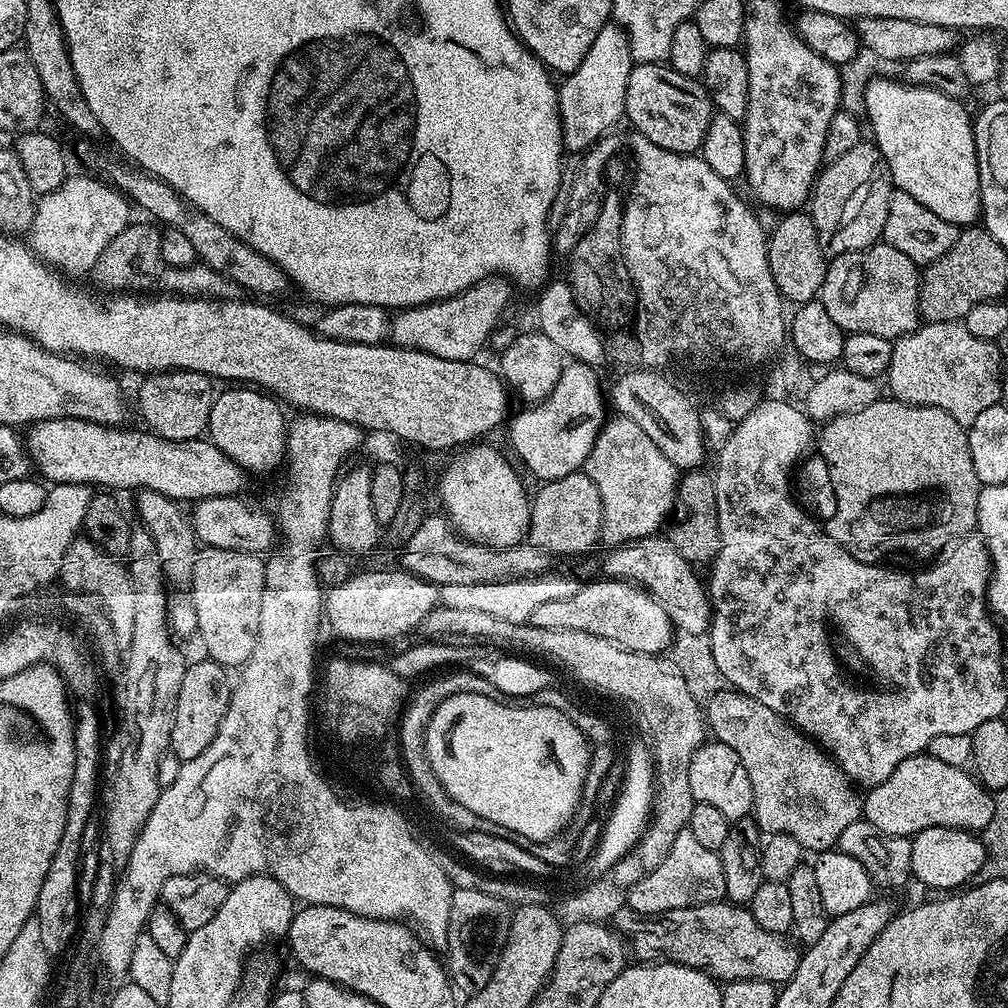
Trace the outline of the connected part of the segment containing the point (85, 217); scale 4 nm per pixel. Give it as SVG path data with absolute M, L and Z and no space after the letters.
M70 174L56 189L43 193L36 202L30 247L45 264L61 274L73 272L76 276L87 277L98 258L102 258L102 250L106 250L133 219L128 197L93 176Z

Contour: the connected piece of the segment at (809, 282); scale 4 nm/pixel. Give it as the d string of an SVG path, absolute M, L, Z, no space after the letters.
M804 210L781 215L779 219L780 221L773 228L770 228L766 236L770 274L774 274L774 286L778 286L780 295L784 297L789 305L799 306L801 304L809 304L811 300L819 297L820 287L826 278L826 270L828 269L828 260L820 245L818 230L814 226L811 215Z

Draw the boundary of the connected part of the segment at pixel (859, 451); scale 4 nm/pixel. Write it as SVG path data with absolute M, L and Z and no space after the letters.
M895 398L884 399L876 399L870 406L862 406L862 410L835 416L819 429L824 435L824 456L828 456L828 464L832 464L832 480L836 480L836 496L840 496L840 512L836 512L836 520L832 520L832 533L828 536L834 538L834 542L838 542L838 546L845 548L854 559L867 564L880 564L883 556L892 556L895 552L905 552L908 556L935 557L955 544L969 530L976 528L978 494L982 485L978 474L974 474L974 458L970 458L968 434L965 425L954 422L954 418L946 414L946 410L938 410L934 406L907 404Z

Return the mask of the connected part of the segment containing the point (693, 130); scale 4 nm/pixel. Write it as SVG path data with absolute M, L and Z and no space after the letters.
M636 62L633 63L632 69L630 70L630 82L626 82L626 106L624 107L624 115L627 123L632 123L633 125L631 127L635 129L635 131L641 132L650 142L654 142L658 146L662 146L671 152L687 152L689 154L696 154L699 153L700 148L704 144L706 130L712 121L714 109L712 106L712 99L708 96L708 92L704 89L703 83L701 83L697 77L678 74L678 70L674 70L664 62Z

